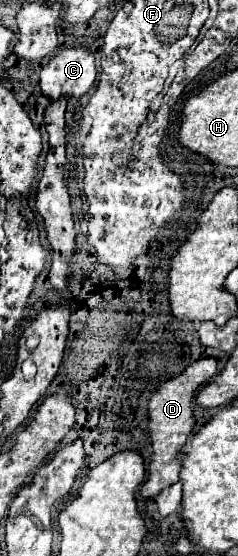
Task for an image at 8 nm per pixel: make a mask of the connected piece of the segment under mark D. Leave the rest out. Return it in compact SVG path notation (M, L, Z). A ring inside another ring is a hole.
M200 358L192 362L180 376L164 382L164 386L152 396L150 406L148 406L148 416L150 416L150 436L152 436L152 462L148 466L148 478L140 488L140 494L144 498L154 498L158 496L164 488L172 486L174 482L180 480L180 450L184 448L184 442L192 438L192 430L196 426L194 418L194 404L196 404L196 394L200 386L204 386L214 374L218 372L218 358Z

